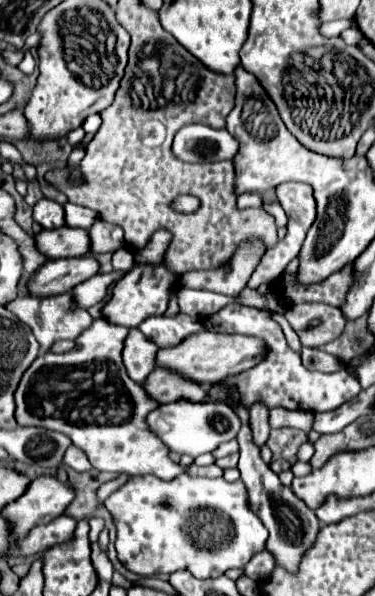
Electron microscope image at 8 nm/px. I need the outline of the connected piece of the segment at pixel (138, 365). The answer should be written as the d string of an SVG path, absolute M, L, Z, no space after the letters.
M139 328L129 330L129 336L125 338L125 348L123 348L123 364L131 380L141 384L147 378L147 374L155 368L157 350L159 348L149 338L141 336Z

